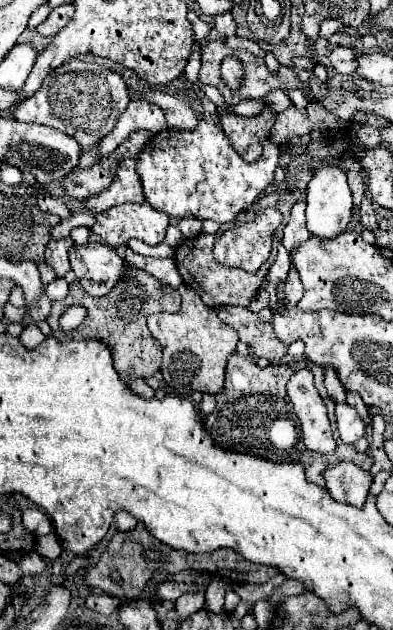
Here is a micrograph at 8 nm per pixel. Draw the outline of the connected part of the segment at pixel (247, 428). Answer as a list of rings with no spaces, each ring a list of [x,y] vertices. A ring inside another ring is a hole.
[[[231,353],[225,367],[225,387],[217,395],[217,407],[213,409],[213,413],[205,417],[205,427],[209,435],[213,437],[213,441],[219,443],[219,447],[239,451],[239,453],[249,453],[255,457],[273,459],[273,461],[283,461],[283,463],[301,461],[307,469],[307,479],[311,483],[325,487],[325,479],[323,479],[325,467],[337,465],[343,459],[343,453],[339,449],[335,453],[321,455],[321,453],[309,451],[301,443],[297,419],[285,391],[285,385],[289,377],[295,373],[295,369],[301,369],[307,365],[311,365],[315,381],[323,381],[321,367],[307,359],[295,361],[295,359],[285,357],[279,363],[273,363],[261,369],[253,361],[249,361],[245,355]]]

